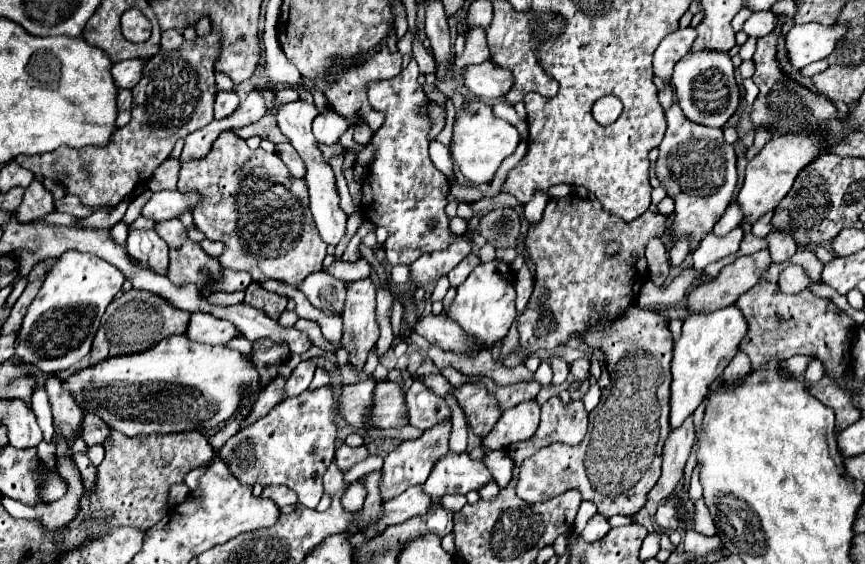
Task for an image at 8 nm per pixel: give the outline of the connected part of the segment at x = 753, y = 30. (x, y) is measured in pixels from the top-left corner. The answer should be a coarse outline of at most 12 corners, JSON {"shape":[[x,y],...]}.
{"shape":[[754,12],[744,32],[764,38],[776,26],[772,12]]}

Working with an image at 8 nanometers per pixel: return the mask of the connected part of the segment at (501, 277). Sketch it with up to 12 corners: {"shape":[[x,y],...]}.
{"shape":[[478,264],[446,314],[480,348],[516,318],[510,264]]}

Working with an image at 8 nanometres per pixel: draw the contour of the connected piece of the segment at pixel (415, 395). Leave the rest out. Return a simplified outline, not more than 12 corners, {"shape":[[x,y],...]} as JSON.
{"shape":[[422,382],[406,392],[410,424],[430,430],[450,418],[448,404]]}

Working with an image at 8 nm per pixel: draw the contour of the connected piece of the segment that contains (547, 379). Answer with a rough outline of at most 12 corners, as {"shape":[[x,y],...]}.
{"shape":[[542,362],[530,380],[538,380],[544,386],[552,382],[552,370]]}

